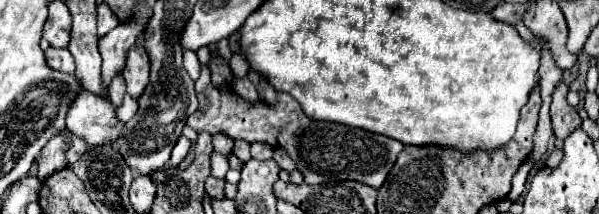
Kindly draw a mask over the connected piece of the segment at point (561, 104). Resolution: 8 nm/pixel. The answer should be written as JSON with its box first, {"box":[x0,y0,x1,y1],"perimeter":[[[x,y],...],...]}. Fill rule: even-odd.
{"box":[551,83,581,139],"perimeter":[[[559,83],[555,93],[553,93],[553,103],[551,103],[551,121],[553,121],[553,133],[559,139],[565,139],[571,131],[575,131],[581,125],[579,113],[567,105],[567,85]]]}

